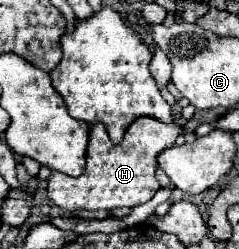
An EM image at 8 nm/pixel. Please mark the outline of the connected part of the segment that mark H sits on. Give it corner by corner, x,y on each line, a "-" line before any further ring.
137,117
125,131
123,141
119,145
113,145
103,125
95,123
91,125
89,131
85,171
79,177
69,177
65,173
51,171
47,179
47,195
55,205
63,207
65,211
75,211
75,209
111,211
117,207
137,207
149,201
157,193
159,183
155,179
155,169
157,169
155,159
163,149
173,147
179,135
181,135
179,127
157,121
155,117

